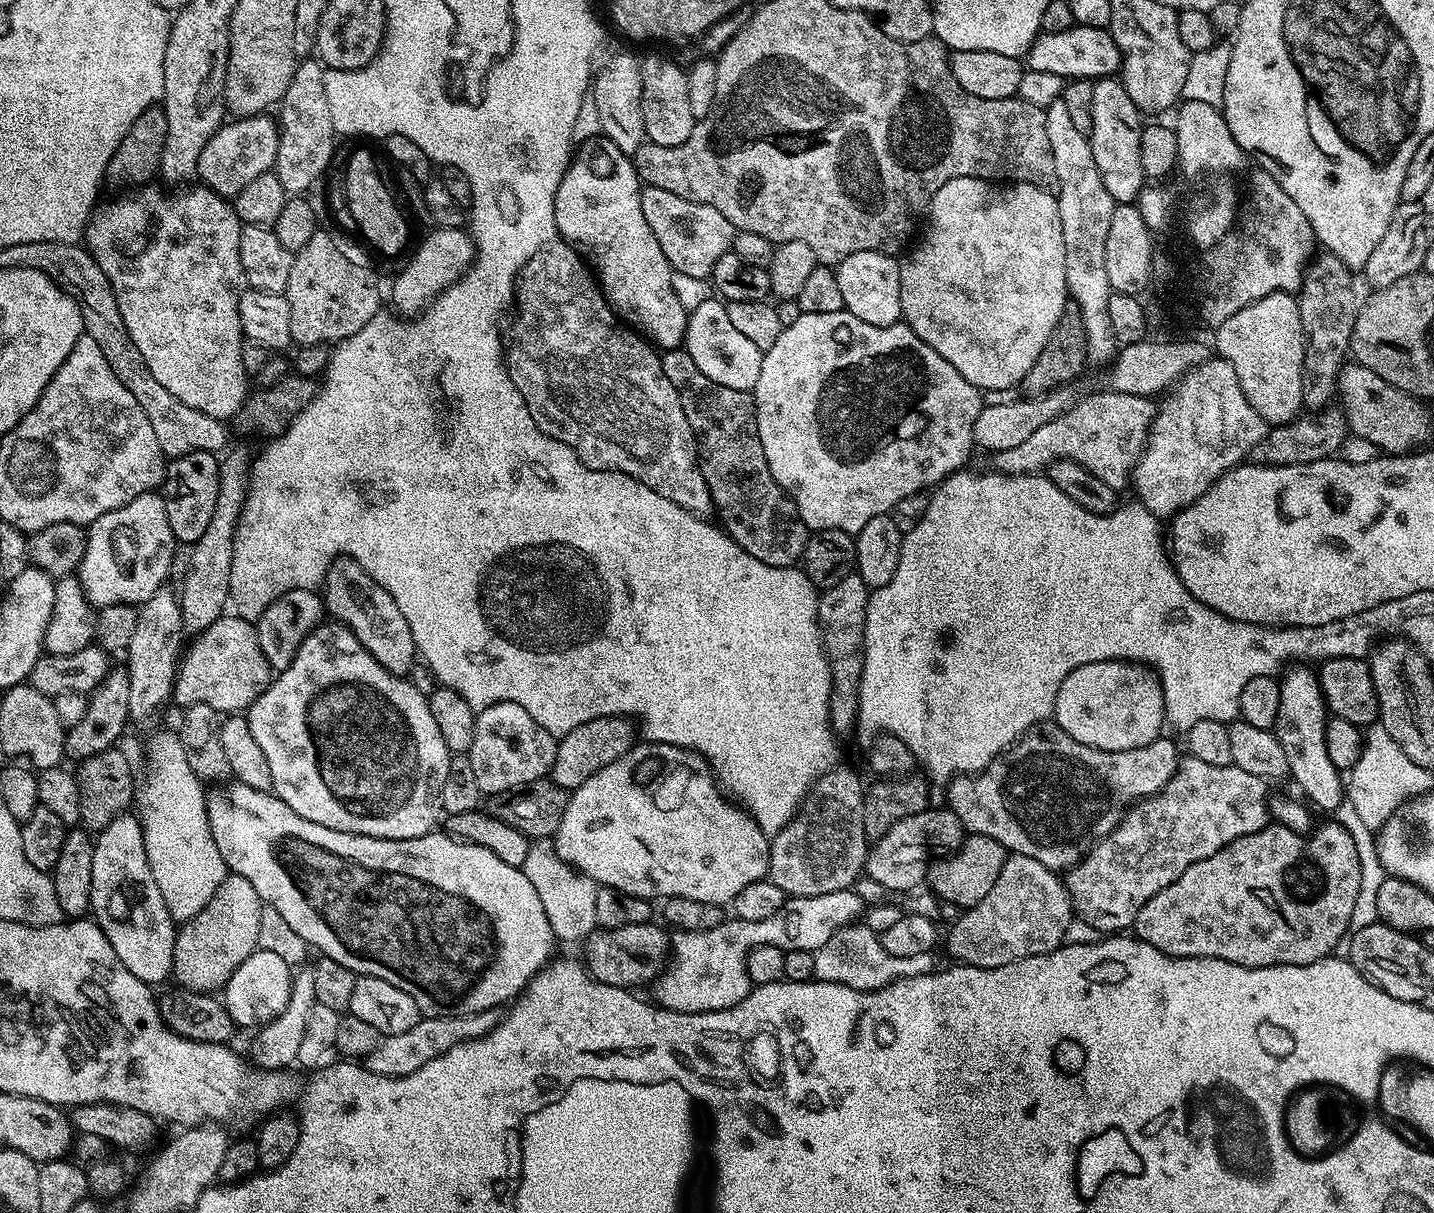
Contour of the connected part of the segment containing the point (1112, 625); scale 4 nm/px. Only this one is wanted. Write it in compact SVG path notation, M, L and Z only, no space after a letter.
M961 470L955 472L953 476L949 476L943 484L939 485L931 493L928 505L926 506L926 514L922 514L922 522L918 522L918 526L914 526L914 530L903 533L904 541L902 542L902 550L898 558L898 570L894 570L894 578L890 578L890 582L886 582L886 586L871 589L868 597L868 613L866 614L866 626L864 627L864 673L860 675L860 714L859 723L864 724L864 728L871 734L887 734L894 738L902 738L906 742L906 746L912 750L912 755L918 758L919 767L926 773L929 781L937 780L941 786L947 785L956 779L957 776L967 776L984 771L990 766L992 760L1007 752L1021 736L1033 731L1044 719L1049 719L1054 710L1054 702L1058 698L1058 690L1062 686L1062 682L1066 682L1066 674L1070 674L1070 670L1078 670L1078 666L1086 666L1090 662L1106 662L1107 660L1130 660L1134 664L1151 665L1158 673L1158 679L1164 687L1164 714L1169 725L1173 724L1176 728L1187 730L1194 726L1194 722L1202 722L1203 720L1223 720L1231 722L1240 715L1240 699L1242 698L1242 690L1246 687L1246 682L1250 682L1250 678L1258 678L1259 676L1276 676L1281 670L1287 669L1293 662L1312 662L1308 660L1316 660L1315 662L1323 662L1332 660L1337 654L1342 654L1351 660L1365 659L1360 653L1360 644L1362 644L1362 634L1360 634L1360 622L1356 620L1356 624L1343 624L1341 620L1334 622L1326 622L1321 628L1316 626L1302 626L1301 628L1265 628L1258 624L1247 624L1241 620L1231 620L1226 618L1220 612L1216 612L1209 604L1198 602L1198 598L1194 598L1194 594L1190 594L1190 590L1186 590L1186 586L1182 582L1182 578L1178 578L1175 566L1172 565L1169 549L1166 547L1166 536L1160 533L1161 521L1156 517L1148 507L1139 502L1133 504L1121 503L1116 511L1109 512L1108 515L1094 514L1090 510L1086 510L1074 502L1074 498L1070 498L1058 488L1054 486L1054 482L1049 480L1047 475L1033 474L1030 476L1007 476L1004 472L989 470L989 472L968 472L969 470Z

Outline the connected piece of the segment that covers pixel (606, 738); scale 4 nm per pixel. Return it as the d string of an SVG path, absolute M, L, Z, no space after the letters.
M593 716L576 724L574 730L559 737L550 779L565 790L582 786L590 774L598 774L602 766L610 766L614 758L622 758L637 743L638 732L632 729L632 724L631 719L622 716Z

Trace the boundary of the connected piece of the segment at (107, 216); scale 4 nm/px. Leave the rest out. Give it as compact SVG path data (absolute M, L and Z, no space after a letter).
M140 186L127 194L120 194L117 200L112 200L109 204L101 203L92 209L92 214L88 218L88 224L84 227L83 243L88 252L102 266L102 274L110 282L110 286L116 295L118 310L122 314L122 322L134 342L138 346L138 354L146 362L150 374L170 392L178 402L184 402L186 406L194 406L194 410L202 410L202 414L210 414L210 418L215 420L231 421L236 415L236 411L244 405L250 388L244 385L246 375L242 366L241 345L245 343L246 337L240 331L239 298L244 284L244 271L242 270L242 258L238 258L238 238L242 227L240 219L236 216L236 209L225 197L212 192L205 186L198 188L185 187L183 190L176 190L173 196L167 196L164 192L159 192L153 186Z

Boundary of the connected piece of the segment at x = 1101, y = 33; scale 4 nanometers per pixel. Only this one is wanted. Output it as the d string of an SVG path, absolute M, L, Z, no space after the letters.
M1076 23L1070 30L1057 32L1041 31L1030 46L1026 57L1027 67L1042 70L1042 74L1058 74L1065 82L1070 80L1103 80L1112 78L1121 71L1118 42L1114 42L1107 28L1082 26Z

